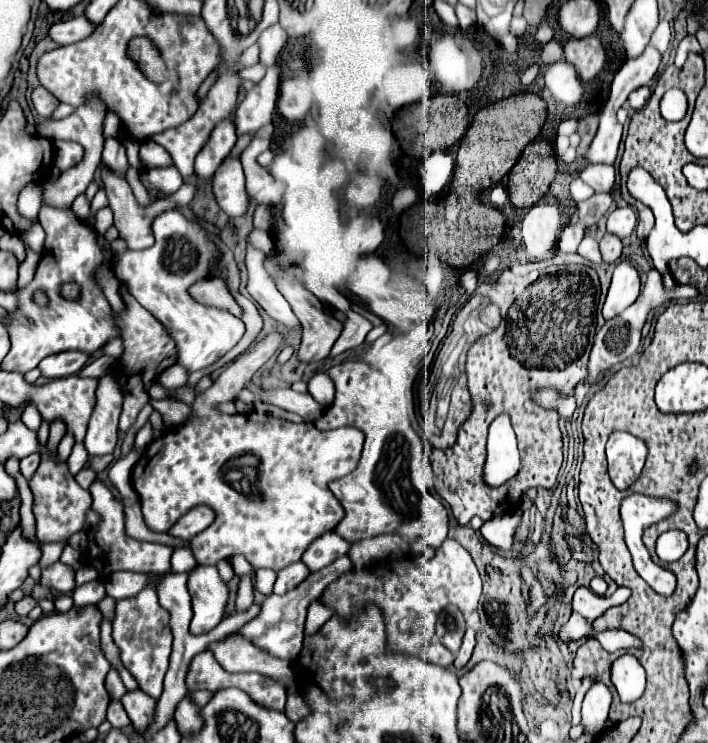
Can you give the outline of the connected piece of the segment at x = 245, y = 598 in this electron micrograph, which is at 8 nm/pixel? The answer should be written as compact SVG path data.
M241 576L235 604L237 604L239 612L245 612L253 604L253 582L251 582L251 576Z

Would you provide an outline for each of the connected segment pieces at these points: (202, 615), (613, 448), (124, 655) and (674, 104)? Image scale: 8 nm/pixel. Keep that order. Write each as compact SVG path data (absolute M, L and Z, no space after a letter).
M195 566L187 574L187 588L193 600L193 620L191 620L191 632L201 634L213 630L223 614L227 604L227 586L219 578L219 572L215 566Z
M613 432L607 442L609 476L615 488L627 490L633 486L645 466L647 448L645 442L629 432Z
M151 574L151 586L145 586L137 596L117 600L115 618L113 618L113 642L119 648L121 664L133 674L133 678L139 682L141 690L157 700L163 692L163 678L169 668L169 656L171 656L171 626L169 626L169 612L161 608L157 598L157 582L161 580L161 574Z
M678 88L668 90L660 102L661 115L670 122L681 120L686 114L687 107L687 97Z

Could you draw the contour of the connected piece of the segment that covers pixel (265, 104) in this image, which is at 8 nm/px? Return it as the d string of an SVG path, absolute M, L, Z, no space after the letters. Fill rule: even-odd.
M275 64L273 68L267 70L265 78L259 84L255 84L237 104L233 112L233 126L237 138L249 132L257 132L261 126L271 122L279 94L279 80L281 80L281 66Z

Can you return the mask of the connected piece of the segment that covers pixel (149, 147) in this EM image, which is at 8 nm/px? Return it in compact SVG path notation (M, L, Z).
M151 139L140 142L139 155L145 170L149 168L165 168L171 166L171 156L163 146L155 144Z

